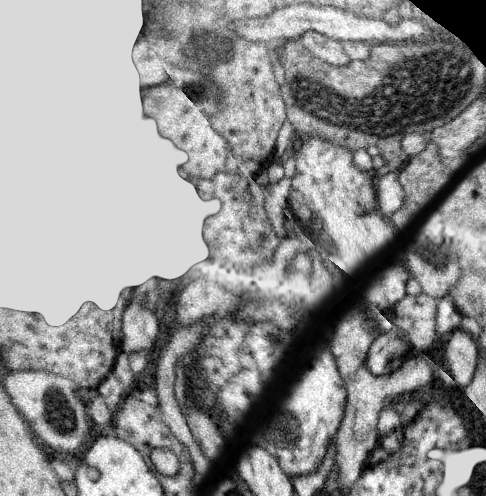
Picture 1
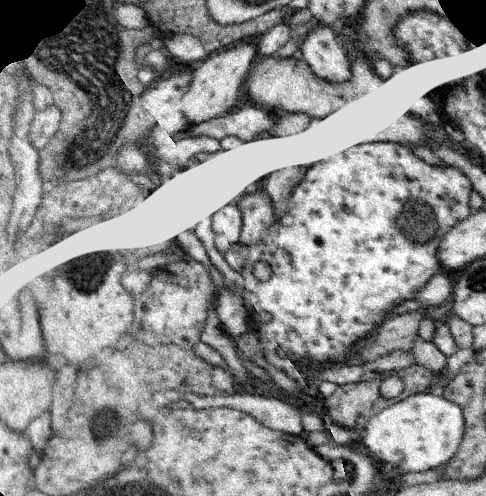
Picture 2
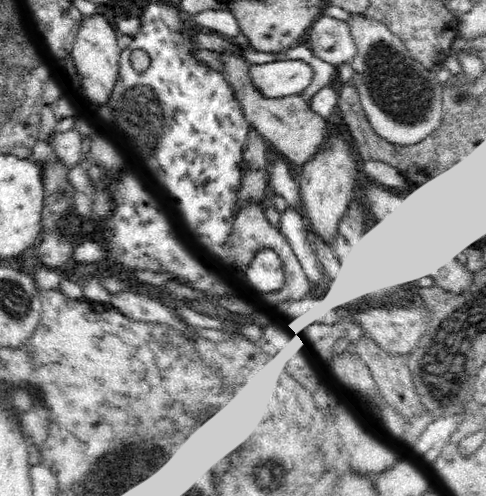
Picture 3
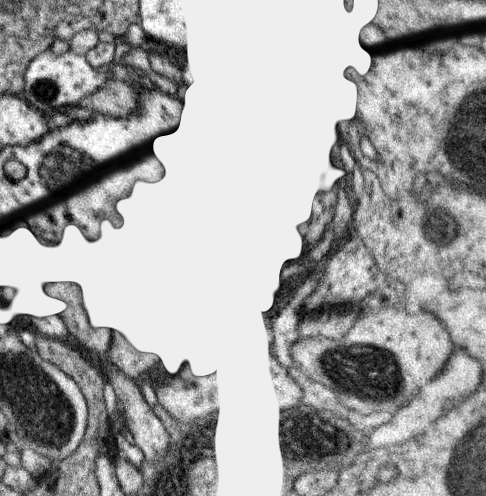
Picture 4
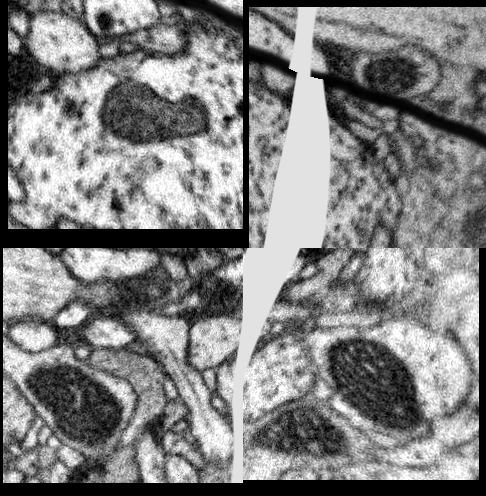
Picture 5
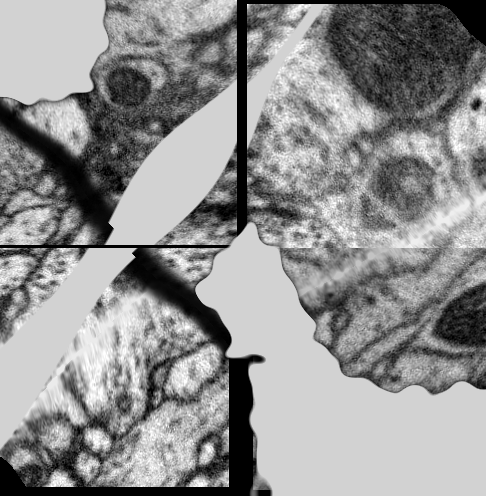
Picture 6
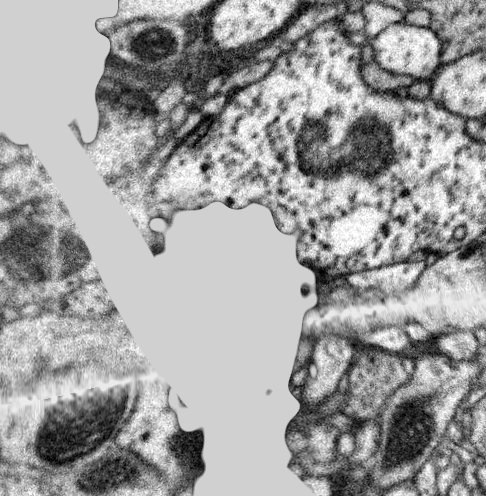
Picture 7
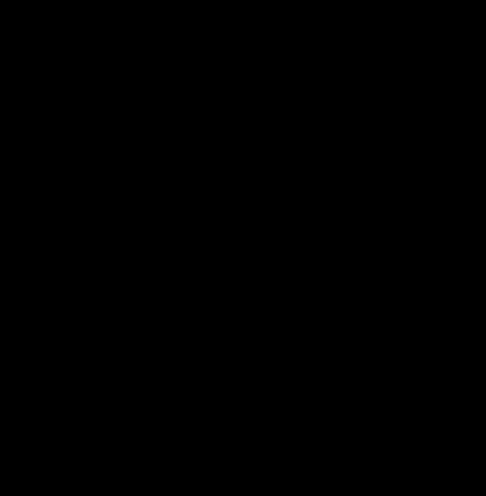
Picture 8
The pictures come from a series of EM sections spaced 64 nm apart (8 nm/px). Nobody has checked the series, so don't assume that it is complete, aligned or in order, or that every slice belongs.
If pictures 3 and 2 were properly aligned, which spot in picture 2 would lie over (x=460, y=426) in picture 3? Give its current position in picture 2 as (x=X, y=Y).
(x=19, y=176)

